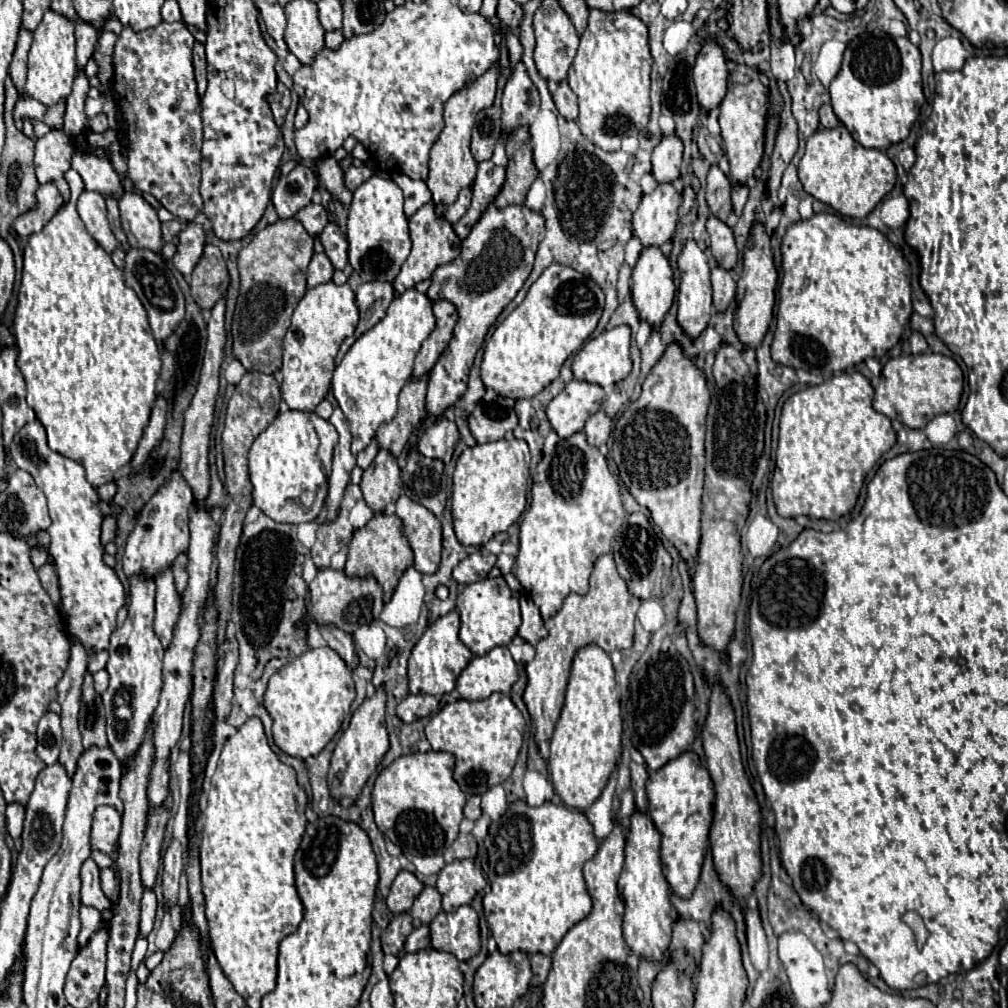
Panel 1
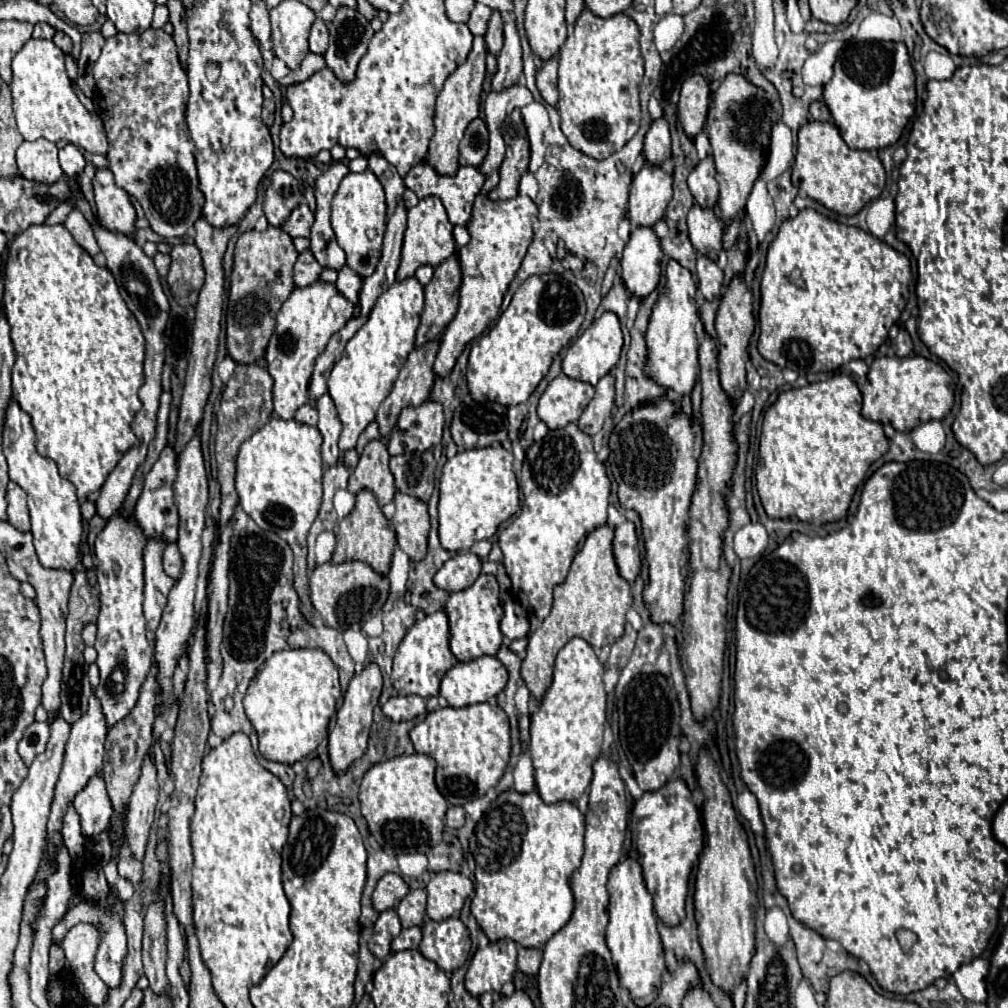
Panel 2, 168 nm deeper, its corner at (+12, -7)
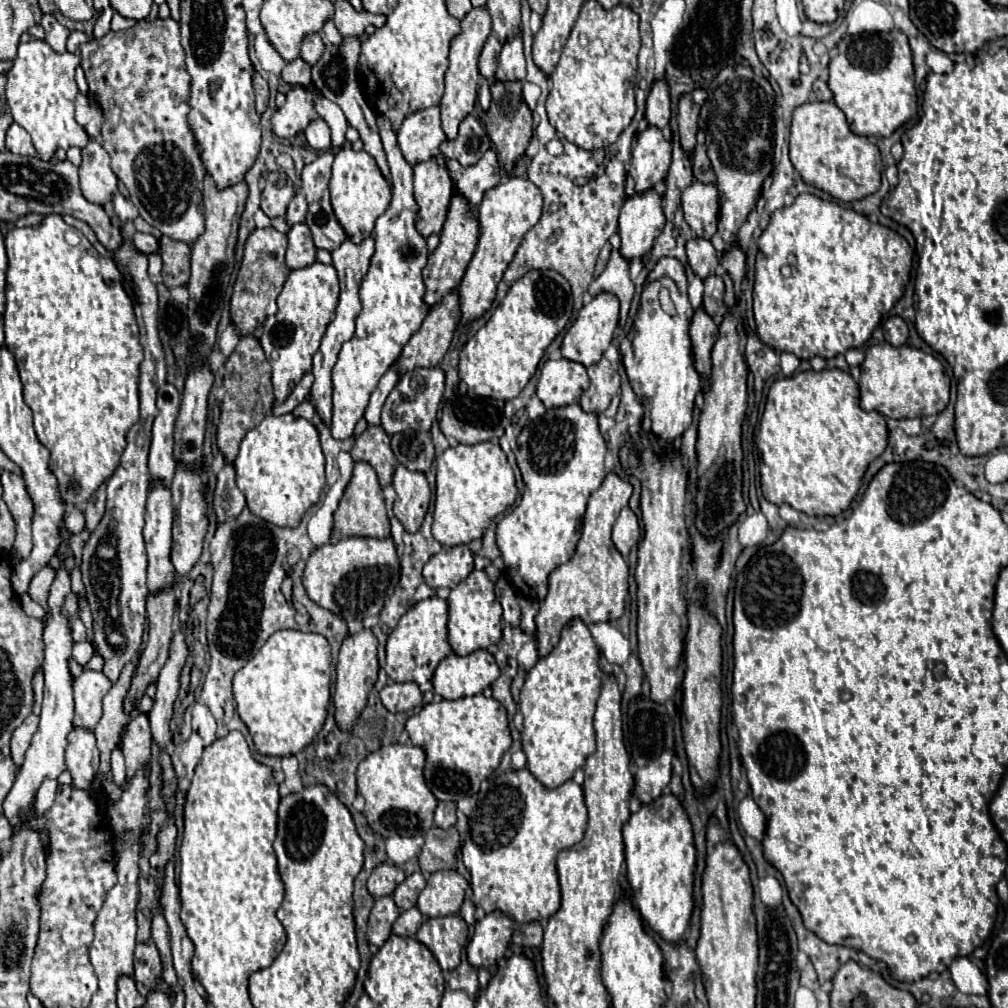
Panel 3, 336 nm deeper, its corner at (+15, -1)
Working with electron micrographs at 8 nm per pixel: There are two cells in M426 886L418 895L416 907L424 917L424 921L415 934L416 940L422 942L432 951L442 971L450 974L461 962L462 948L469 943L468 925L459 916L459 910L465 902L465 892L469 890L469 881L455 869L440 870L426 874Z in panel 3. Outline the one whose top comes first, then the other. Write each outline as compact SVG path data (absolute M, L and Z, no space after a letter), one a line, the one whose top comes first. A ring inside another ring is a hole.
M455 869L440 870L426 874L426 886L418 895L416 907L424 918L444 918L459 915L465 902L469 881Z
M459 915L427 917L424 918L415 938L432 951L442 971L449 975L459 966L462 948L469 943L468 925Z

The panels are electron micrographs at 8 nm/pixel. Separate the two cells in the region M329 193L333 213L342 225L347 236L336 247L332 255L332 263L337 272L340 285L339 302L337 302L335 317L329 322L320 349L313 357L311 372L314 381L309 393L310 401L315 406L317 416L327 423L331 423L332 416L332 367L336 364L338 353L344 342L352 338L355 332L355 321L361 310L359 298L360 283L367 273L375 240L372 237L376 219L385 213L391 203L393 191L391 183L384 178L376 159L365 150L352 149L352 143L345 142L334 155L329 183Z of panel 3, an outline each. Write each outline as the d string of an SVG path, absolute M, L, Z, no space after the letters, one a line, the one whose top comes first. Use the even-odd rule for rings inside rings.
M345 142L334 155L329 183L333 213L342 225L345 234L354 242L362 242L373 235L376 219L385 213L391 203L391 183L384 178L376 159L365 150L352 149L352 143Z
M346 236L340 246L336 247L331 253L331 265L334 265L334 269L336 269L340 285L339 302L337 302L335 317L332 322L328 324L320 349L316 351L313 357L311 372L314 376L314 381L309 393L310 401L312 401L313 406L315 406L317 416L329 424L331 423L332 416L332 367L337 362L338 353L340 353L342 344L354 335L355 321L357 314L359 314L361 310L359 298L360 283L363 282L364 274L367 273L374 245L375 240L372 236L364 238L364 241L357 243L352 241L352 238Z

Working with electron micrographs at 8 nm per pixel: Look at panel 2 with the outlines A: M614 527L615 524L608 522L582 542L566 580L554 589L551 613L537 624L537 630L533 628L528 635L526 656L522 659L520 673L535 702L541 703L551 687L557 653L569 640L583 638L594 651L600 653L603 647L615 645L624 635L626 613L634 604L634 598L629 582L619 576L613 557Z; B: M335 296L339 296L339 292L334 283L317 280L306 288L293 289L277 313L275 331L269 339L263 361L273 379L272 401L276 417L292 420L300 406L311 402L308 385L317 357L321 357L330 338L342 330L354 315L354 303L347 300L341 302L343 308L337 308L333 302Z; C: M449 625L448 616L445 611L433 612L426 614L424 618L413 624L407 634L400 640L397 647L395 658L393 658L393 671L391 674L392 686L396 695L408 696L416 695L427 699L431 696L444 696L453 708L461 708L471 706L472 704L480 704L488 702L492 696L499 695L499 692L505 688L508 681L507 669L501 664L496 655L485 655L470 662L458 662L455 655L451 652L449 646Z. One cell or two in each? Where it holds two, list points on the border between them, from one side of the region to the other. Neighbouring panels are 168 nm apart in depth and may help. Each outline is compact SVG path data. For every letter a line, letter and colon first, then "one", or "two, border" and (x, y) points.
A: one
B: one
C: two, border (458, 663), (455, 663), (440, 679), (440, 693)

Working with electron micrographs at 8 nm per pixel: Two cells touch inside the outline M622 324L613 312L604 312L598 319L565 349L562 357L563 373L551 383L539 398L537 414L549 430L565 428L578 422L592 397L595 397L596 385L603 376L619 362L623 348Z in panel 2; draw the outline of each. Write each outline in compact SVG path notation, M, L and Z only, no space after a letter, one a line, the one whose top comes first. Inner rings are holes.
M604 312L598 319L565 349L562 357L562 371L565 376L581 380L596 387L603 376L610 374L611 369L619 362L623 348L622 324L613 312Z
M564 373L555 377L539 398L537 414L549 430L565 428L578 422L596 387L581 380L574 380Z

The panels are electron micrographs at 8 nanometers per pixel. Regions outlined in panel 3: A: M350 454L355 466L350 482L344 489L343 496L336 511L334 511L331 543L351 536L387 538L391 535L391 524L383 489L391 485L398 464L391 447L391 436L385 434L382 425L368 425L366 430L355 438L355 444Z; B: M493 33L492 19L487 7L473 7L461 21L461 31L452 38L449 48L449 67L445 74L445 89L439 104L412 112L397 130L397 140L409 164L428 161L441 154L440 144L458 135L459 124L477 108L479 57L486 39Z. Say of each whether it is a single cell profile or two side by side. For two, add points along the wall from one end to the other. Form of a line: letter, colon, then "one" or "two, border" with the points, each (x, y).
A: two, border (355, 463), (357, 461), (365, 461), (374, 470), (379, 486), (382, 489)
B: two, border (439, 104), (440, 125), (447, 138)

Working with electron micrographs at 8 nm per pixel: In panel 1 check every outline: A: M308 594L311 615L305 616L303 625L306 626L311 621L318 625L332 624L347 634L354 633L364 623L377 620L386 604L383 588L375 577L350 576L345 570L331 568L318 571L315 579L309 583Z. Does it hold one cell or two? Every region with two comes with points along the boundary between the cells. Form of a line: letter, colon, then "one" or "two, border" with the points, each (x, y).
A: one

